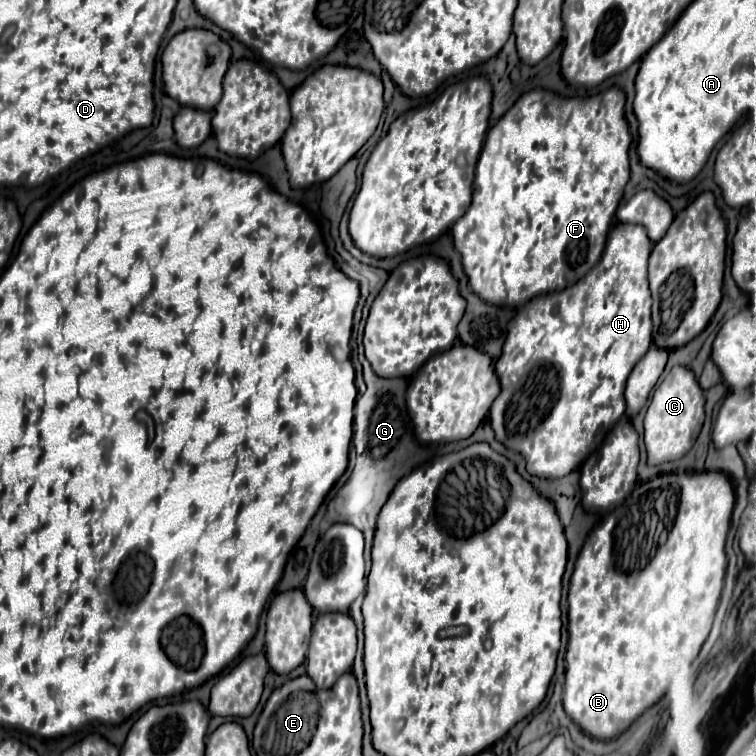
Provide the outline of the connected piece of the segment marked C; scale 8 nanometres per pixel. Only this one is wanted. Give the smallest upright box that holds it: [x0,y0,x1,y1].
[644,365,704,465]

